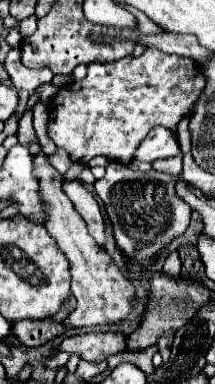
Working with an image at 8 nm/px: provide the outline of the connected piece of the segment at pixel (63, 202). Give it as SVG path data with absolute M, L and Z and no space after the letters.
M39 153L37 159L41 159L41 167L35 167L33 171L37 171L37 177L41 179L41 189L45 191L45 203L49 203L49 223L45 227L49 235L57 241L57 245L65 249L73 275L71 295L77 299L75 311L63 323L73 327L95 327L125 321L135 305L135 289L131 281L119 271L113 257L103 247L99 247L97 241L87 233L85 221L81 219L81 215L77 215L77 211L73 211L69 199L65 199L65 195L57 191L57 183L53 183L53 175L57 175L57 169L51 167L45 153Z

